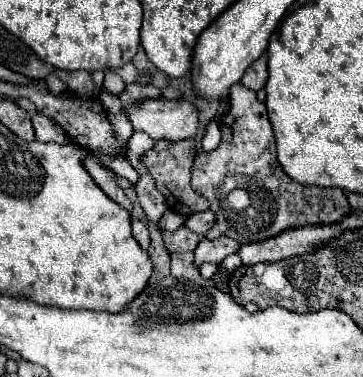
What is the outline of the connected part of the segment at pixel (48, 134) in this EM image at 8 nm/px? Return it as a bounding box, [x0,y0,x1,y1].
[33,114,69,144]

